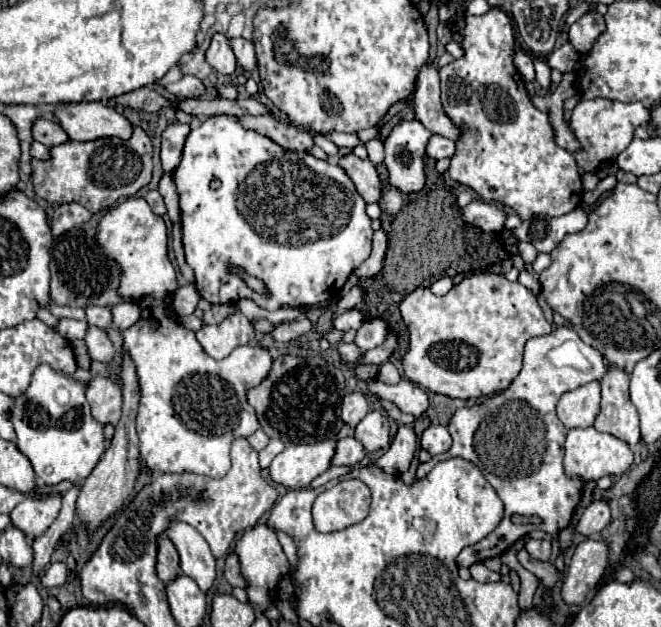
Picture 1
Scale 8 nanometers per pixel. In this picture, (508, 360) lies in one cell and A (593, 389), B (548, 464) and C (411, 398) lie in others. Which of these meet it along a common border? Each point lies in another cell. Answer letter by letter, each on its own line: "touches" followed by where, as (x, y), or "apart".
A: apart
B: touches (521, 364)
C: touches (415, 383)

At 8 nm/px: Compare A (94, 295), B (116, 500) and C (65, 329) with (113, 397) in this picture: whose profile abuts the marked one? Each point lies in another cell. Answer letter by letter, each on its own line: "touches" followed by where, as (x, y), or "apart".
A: apart
B: touches (121, 406)
C: apart

